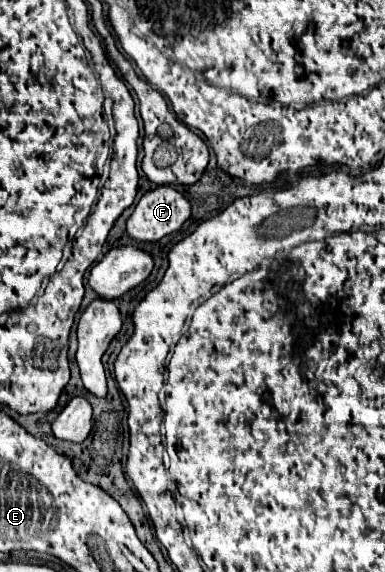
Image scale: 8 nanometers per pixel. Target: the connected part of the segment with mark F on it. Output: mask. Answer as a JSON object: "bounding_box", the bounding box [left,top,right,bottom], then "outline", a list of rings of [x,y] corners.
{"bounding_box":[126,185,190,241],"outline":[[[164,185],[142,195],[134,213],[126,221],[126,233],[136,241],[160,241],[182,227],[190,217],[188,199]]]}

